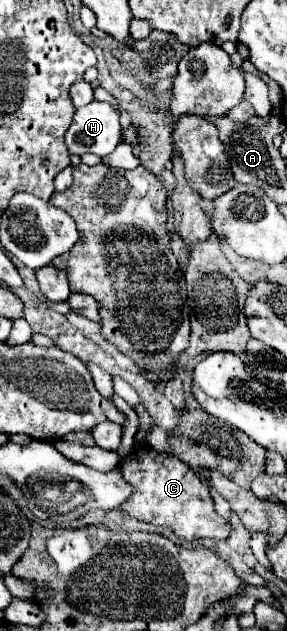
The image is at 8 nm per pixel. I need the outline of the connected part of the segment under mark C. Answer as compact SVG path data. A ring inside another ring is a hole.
M135 447L135 451L123 461L121 473L137 489L137 493L133 493L133 497L125 505L121 505L121 511L145 523L169 527L175 531L177 537L187 541L201 537L229 537L231 527L225 523L223 517L215 513L209 485L201 477L197 477L181 459L159 455L151 447Z

